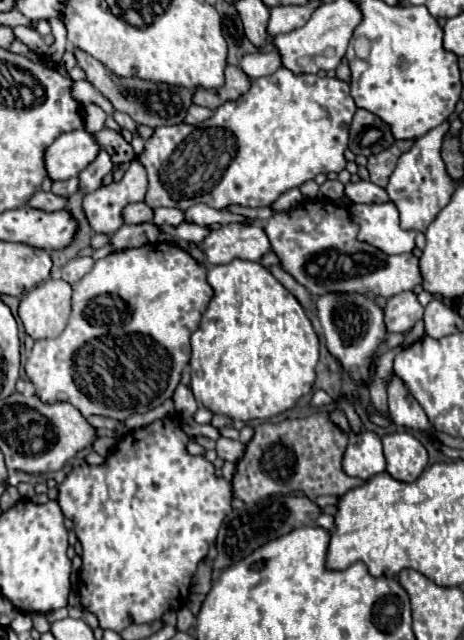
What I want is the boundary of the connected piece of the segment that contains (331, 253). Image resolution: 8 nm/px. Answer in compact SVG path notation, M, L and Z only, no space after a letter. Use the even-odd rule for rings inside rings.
M305 200L303 206L289 212L275 212L263 226L271 242L271 252L277 254L281 268L315 298L329 292L359 292L391 298L421 282L419 262L413 254L387 256L375 246L357 240L357 226L353 226L349 210L335 202Z

